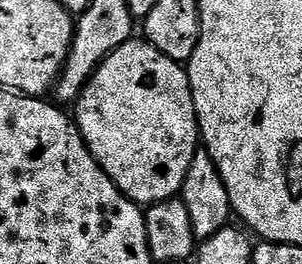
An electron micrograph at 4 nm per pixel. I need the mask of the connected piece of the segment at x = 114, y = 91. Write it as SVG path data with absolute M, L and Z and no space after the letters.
M131 41L120 45L114 52L107 55L106 59L94 70L94 76L82 88L82 94L76 100L77 107L78 115L76 114L76 122L78 131L82 135L82 140L84 140L86 147L94 155L96 162L102 167L102 172L118 186L122 194L127 195L136 204L149 205L151 203L159 203L165 199L173 199L181 192L184 185L184 177L188 173L190 162L200 143L198 118L196 117L194 98L192 97L192 89L190 88L190 77L187 68L183 64L172 61L164 53L157 51L152 44L145 41L139 41L139 43Z

